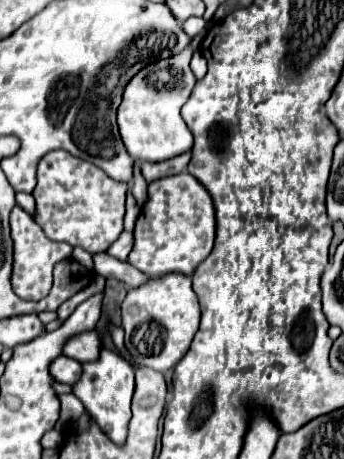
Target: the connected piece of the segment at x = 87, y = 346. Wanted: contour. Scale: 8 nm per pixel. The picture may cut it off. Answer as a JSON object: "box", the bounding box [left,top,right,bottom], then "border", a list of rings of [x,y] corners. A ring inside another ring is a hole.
{"box":[62,329,102,363],"border":[[[94,329],[86,331],[86,333],[78,333],[78,335],[72,335],[66,343],[64,343],[64,349],[62,353],[80,361],[80,363],[88,363],[88,361],[94,361],[98,359],[100,355],[100,349],[102,349],[102,343],[96,335]]]}

